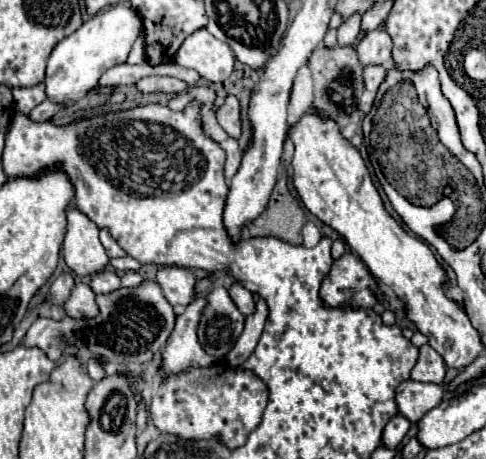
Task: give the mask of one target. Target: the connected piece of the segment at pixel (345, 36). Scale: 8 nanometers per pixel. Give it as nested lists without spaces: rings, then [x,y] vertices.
[[[352,14],[350,18],[346,18],[340,24],[340,28],[338,28],[338,44],[340,46],[352,44],[358,38],[358,34],[360,34],[360,22],[362,22],[360,14]]]

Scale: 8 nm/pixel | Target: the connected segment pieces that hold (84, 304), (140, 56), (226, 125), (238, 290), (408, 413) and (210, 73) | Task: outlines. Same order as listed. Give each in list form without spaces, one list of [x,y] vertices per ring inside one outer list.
[[[76,284],[62,308],[70,318],[92,318],[98,314],[94,292],[88,284]]]
[[[140,34],[140,38],[136,40],[136,44],[132,46],[132,50],[128,54],[126,64],[142,64],[144,60],[146,60],[146,56],[144,56],[144,34]]]
[[[228,95],[225,103],[218,109],[216,113],[220,126],[232,136],[232,138],[240,138],[242,134],[242,120],[240,120],[240,104],[238,98]]]
[[[232,284],[230,290],[228,290],[232,302],[238,306],[238,310],[244,314],[244,316],[250,316],[254,312],[254,300],[252,300],[252,294],[242,286],[242,284]]]
[[[406,380],[396,390],[398,412],[412,423],[418,422],[426,412],[438,406],[443,399],[443,387]]]
[[[198,30],[184,40],[176,62],[196,70],[208,82],[222,82],[234,72],[234,52],[226,42],[216,40],[208,30]]]

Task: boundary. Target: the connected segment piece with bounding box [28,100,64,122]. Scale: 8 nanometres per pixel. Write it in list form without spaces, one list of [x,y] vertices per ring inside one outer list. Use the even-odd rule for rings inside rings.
[[[46,100],[46,102],[42,102],[42,104],[38,104],[28,116],[32,118],[32,120],[36,120],[36,122],[44,122],[44,120],[50,120],[56,112],[60,112],[64,106],[62,104],[56,104],[56,102],[52,102],[52,100]]]

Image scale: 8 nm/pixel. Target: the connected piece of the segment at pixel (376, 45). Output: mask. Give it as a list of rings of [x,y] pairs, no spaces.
[[[376,28],[376,30],[370,30],[370,32],[364,34],[364,38],[358,42],[356,50],[358,50],[362,66],[368,66],[368,64],[384,64],[384,66],[388,66],[390,60],[392,60],[390,58],[392,38],[388,36],[386,30]]]

